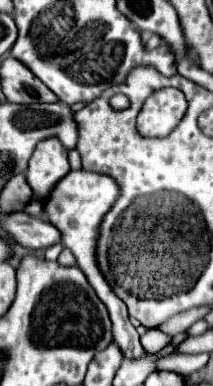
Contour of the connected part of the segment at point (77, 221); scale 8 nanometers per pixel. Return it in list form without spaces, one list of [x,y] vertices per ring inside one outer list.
[[[69,171],[53,189],[51,193],[43,199],[43,213],[47,217],[47,221],[57,227],[61,231],[61,243],[75,255],[77,265],[81,267],[81,271],[85,273],[87,281],[91,283],[91,287],[95,289],[97,297],[105,303],[111,323],[113,323],[113,337],[115,343],[119,343],[119,347],[123,347],[123,355],[143,355],[143,347],[139,343],[139,333],[137,329],[131,325],[129,317],[127,317],[127,307],[125,303],[111,291],[111,287],[107,285],[105,277],[101,275],[97,261],[95,261],[95,245],[97,245],[97,235],[95,235],[95,227],[99,227],[103,215],[111,209],[111,203],[115,203],[119,195],[119,187],[117,183],[109,177],[109,175],[101,175],[101,173],[91,173],[91,171]]]

